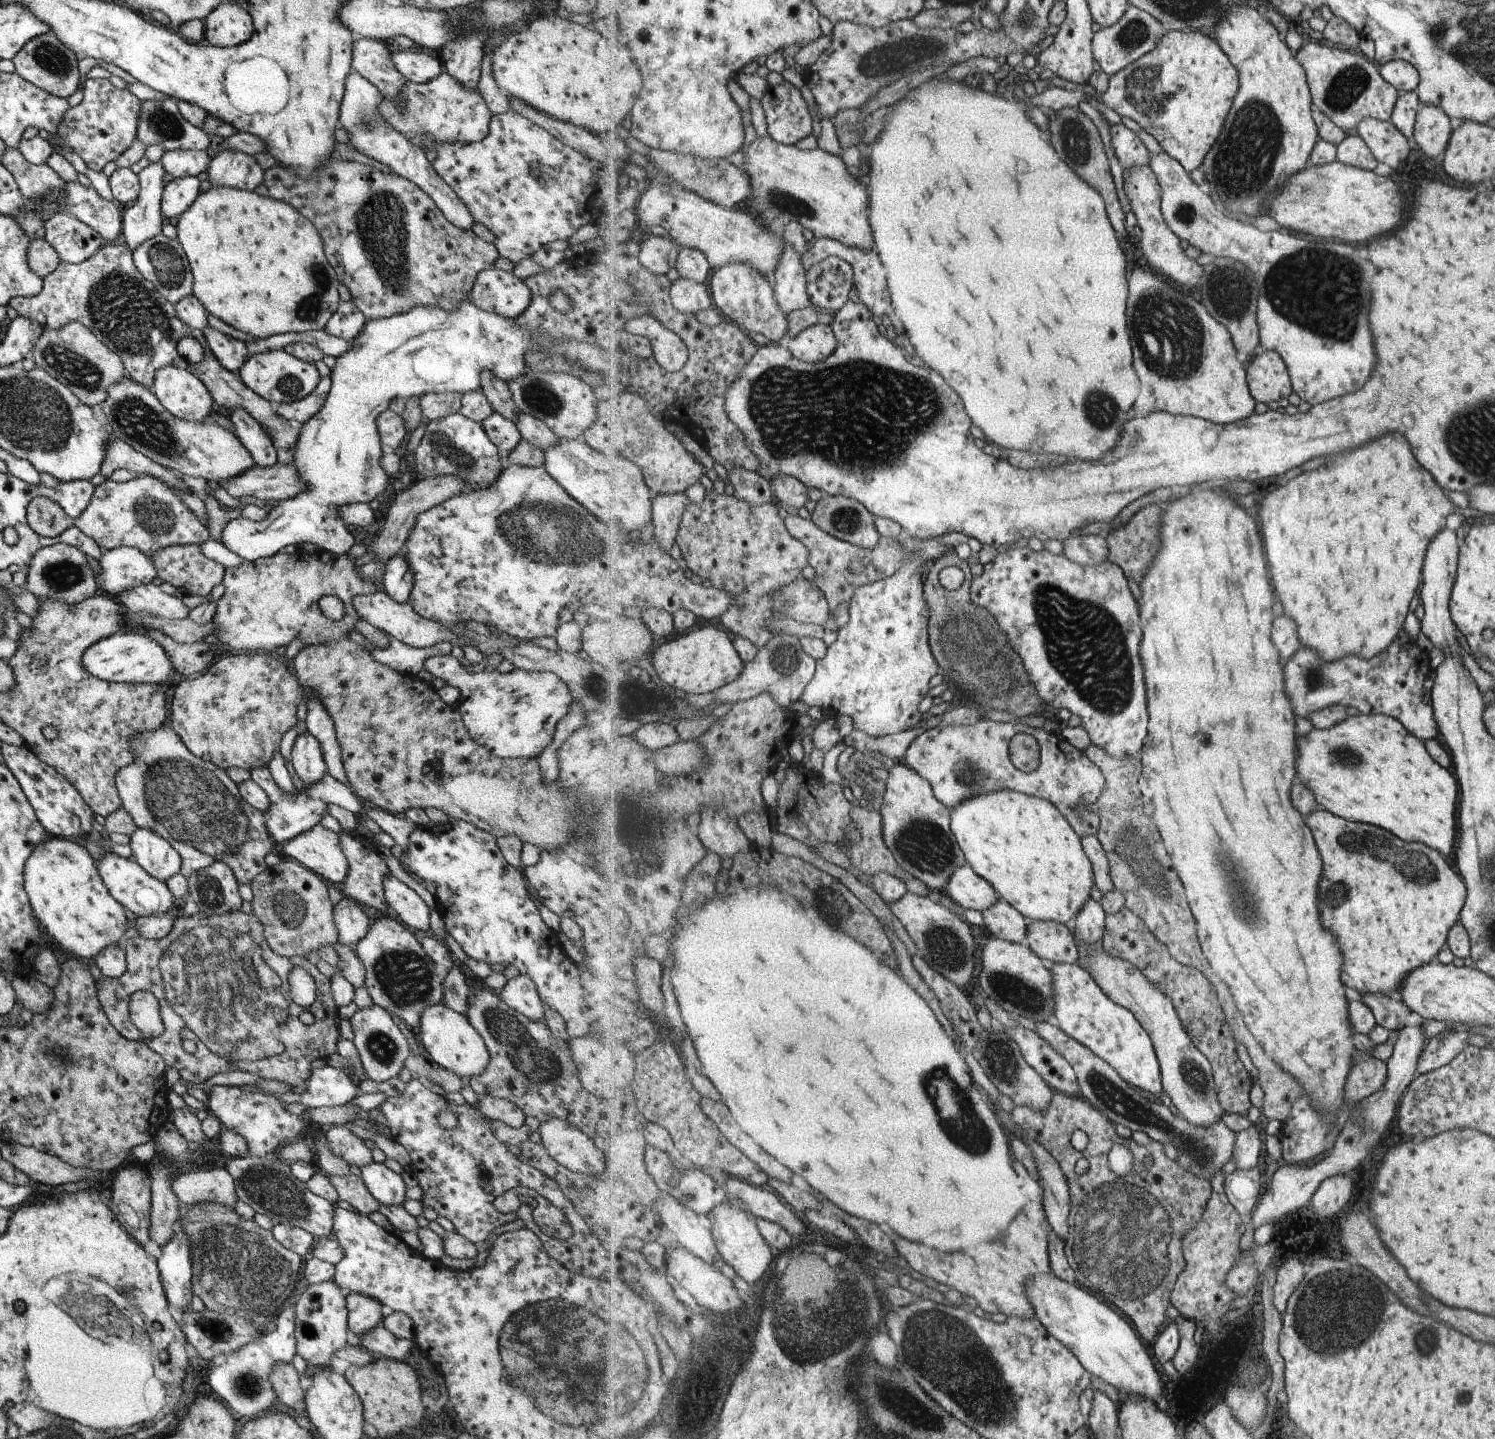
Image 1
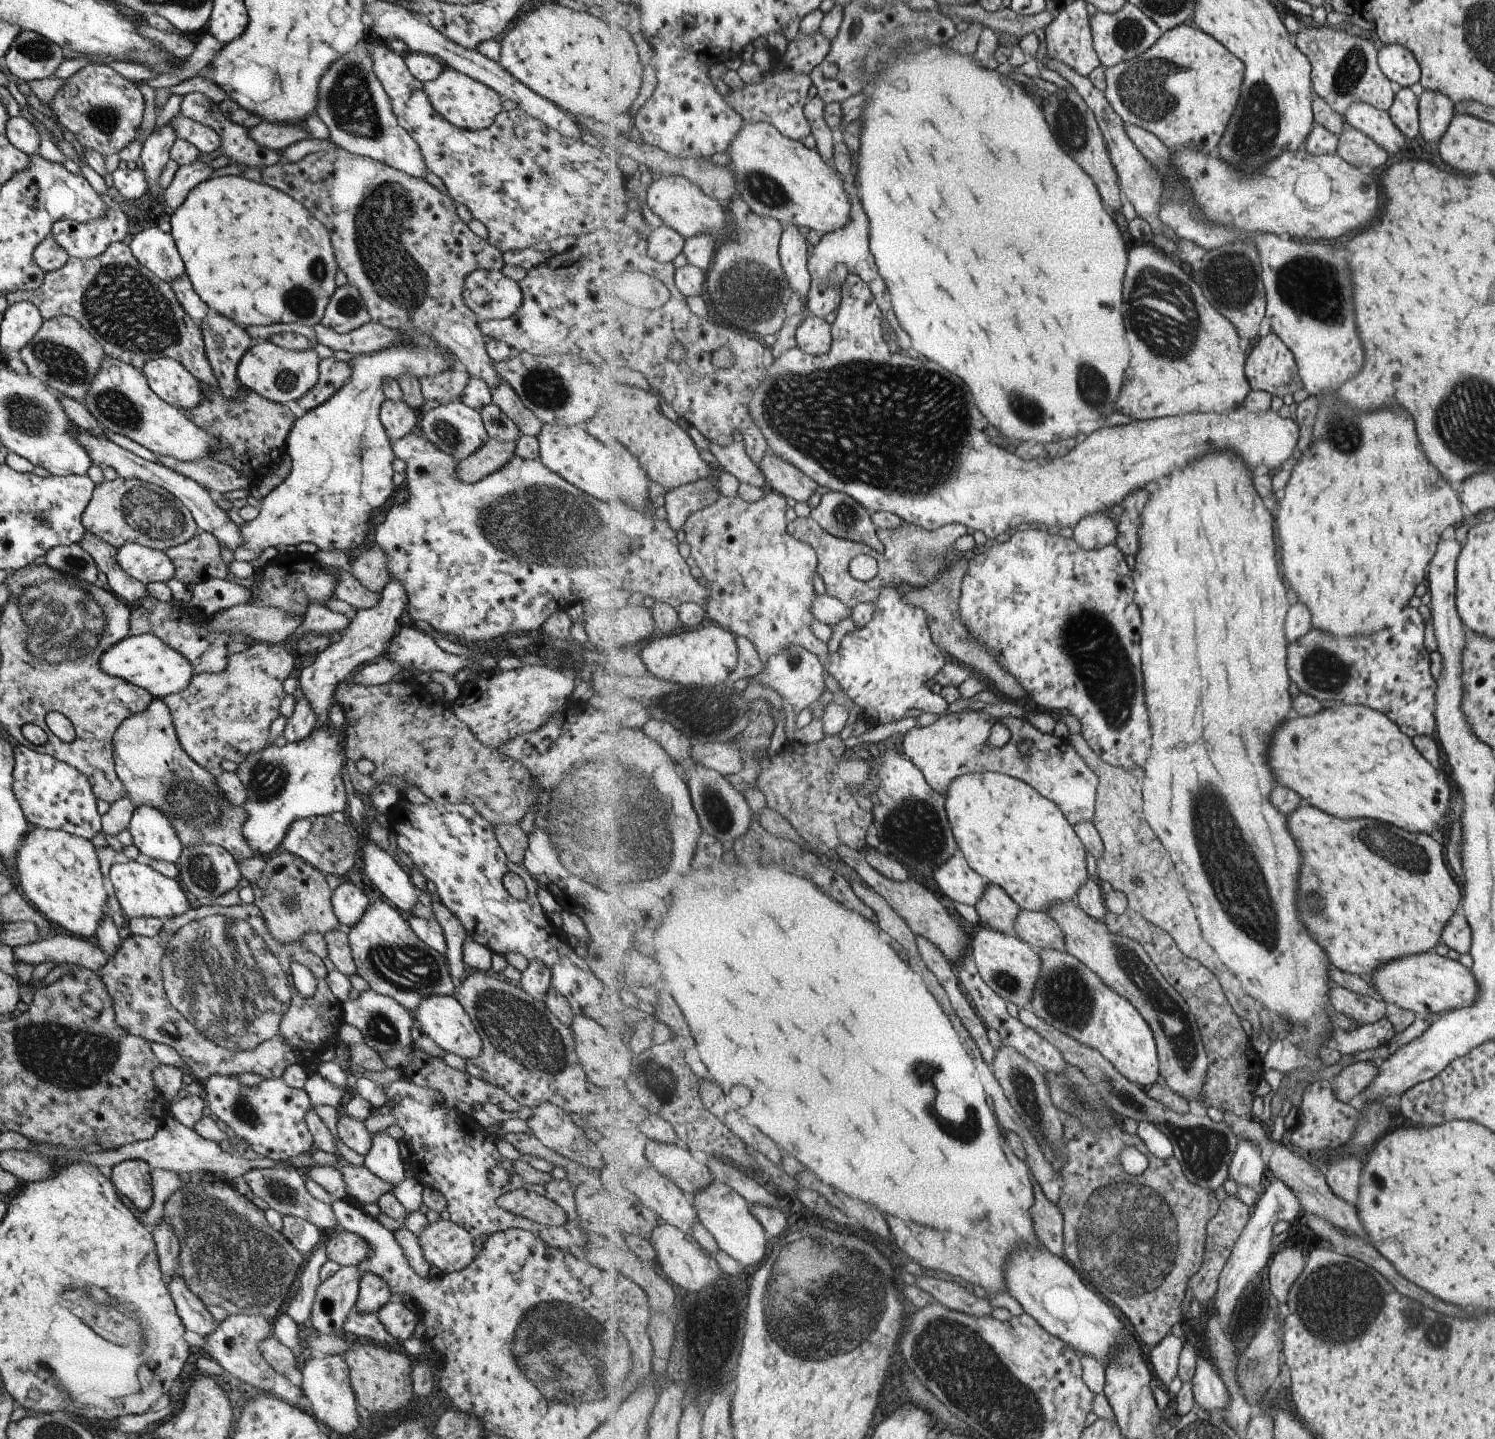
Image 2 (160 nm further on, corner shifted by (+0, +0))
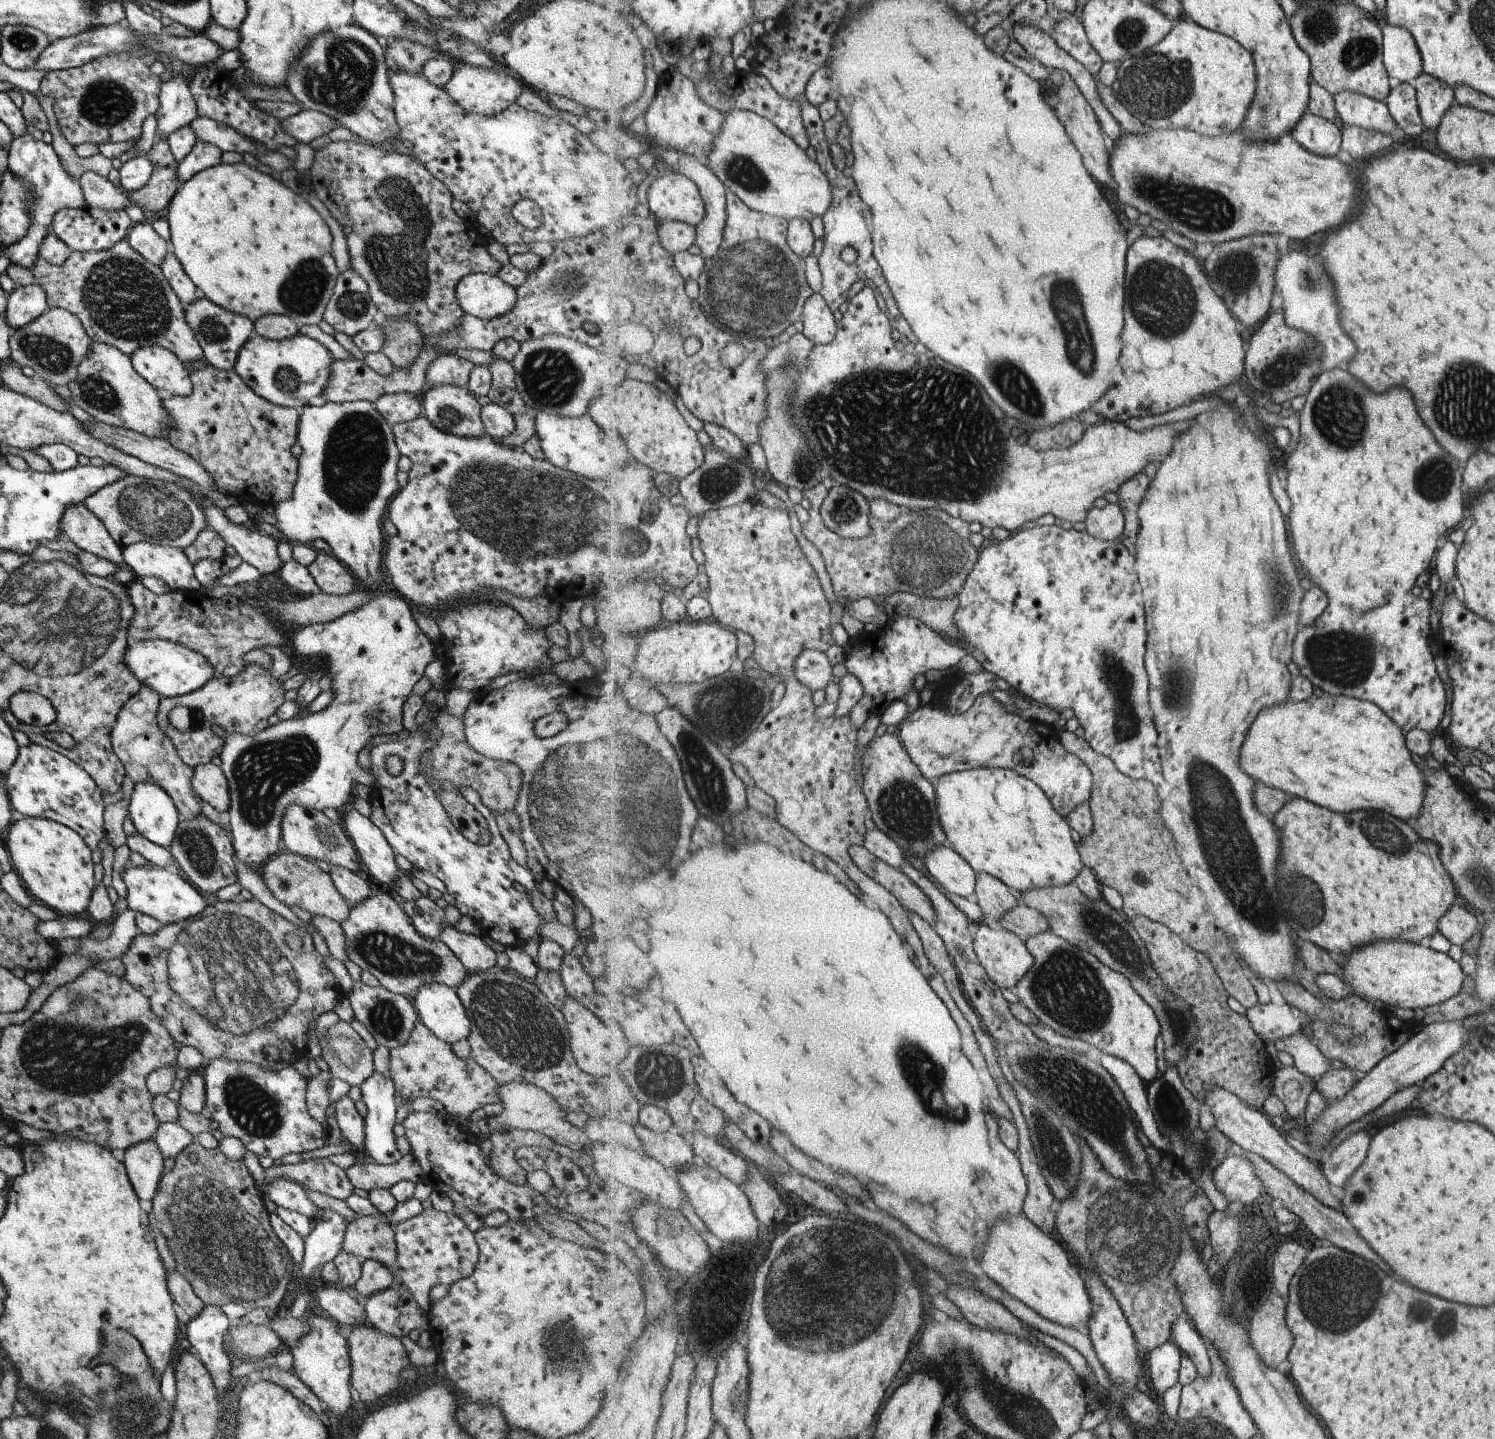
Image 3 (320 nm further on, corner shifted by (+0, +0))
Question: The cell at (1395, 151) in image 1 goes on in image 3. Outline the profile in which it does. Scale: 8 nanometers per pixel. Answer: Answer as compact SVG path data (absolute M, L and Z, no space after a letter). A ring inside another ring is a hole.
M1347 89L1335 96L1338 116L1346 125L1381 131L1397 138L1401 133L1386 101Z

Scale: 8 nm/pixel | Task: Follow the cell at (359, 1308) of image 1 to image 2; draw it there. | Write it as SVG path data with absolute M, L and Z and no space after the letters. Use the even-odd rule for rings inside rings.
M363 1273L358 1279L358 1293L354 1310L360 1313L375 1313L387 1301L392 1299L387 1283L373 1273Z

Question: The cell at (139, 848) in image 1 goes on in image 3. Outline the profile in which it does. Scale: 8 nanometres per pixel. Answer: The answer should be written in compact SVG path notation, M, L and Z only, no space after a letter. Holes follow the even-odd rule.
M154 782L134 783L128 817L135 830L149 842L169 846L179 814L171 797Z

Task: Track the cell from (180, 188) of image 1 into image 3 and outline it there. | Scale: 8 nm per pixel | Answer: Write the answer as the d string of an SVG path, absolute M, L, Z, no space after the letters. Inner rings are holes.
M196 140L191 150L176 164L178 184L201 172L201 170L219 163L221 153L214 144Z

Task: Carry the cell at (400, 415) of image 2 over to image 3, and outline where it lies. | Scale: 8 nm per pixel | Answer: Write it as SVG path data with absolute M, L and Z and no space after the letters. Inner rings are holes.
M385 393L379 396L372 405L390 428L398 422L407 422L421 414L421 406L413 393Z

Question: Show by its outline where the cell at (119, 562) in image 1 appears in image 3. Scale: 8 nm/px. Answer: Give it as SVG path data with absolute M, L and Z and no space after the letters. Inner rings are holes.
M141 541L121 548L121 554L136 580L153 576L176 591L197 591L200 587L192 564L180 548Z

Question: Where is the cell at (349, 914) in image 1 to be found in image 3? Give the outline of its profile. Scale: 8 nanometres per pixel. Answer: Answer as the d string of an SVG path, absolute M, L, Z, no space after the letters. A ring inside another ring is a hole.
M331 865L328 870L329 878L337 892L350 904L354 906L364 898L370 896L370 884L349 869Z

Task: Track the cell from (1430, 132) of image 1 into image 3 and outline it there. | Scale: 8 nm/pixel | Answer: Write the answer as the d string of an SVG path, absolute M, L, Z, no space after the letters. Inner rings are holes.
M1421 73L1414 81L1418 105L1425 126L1436 130L1451 108L1451 85L1429 73Z

